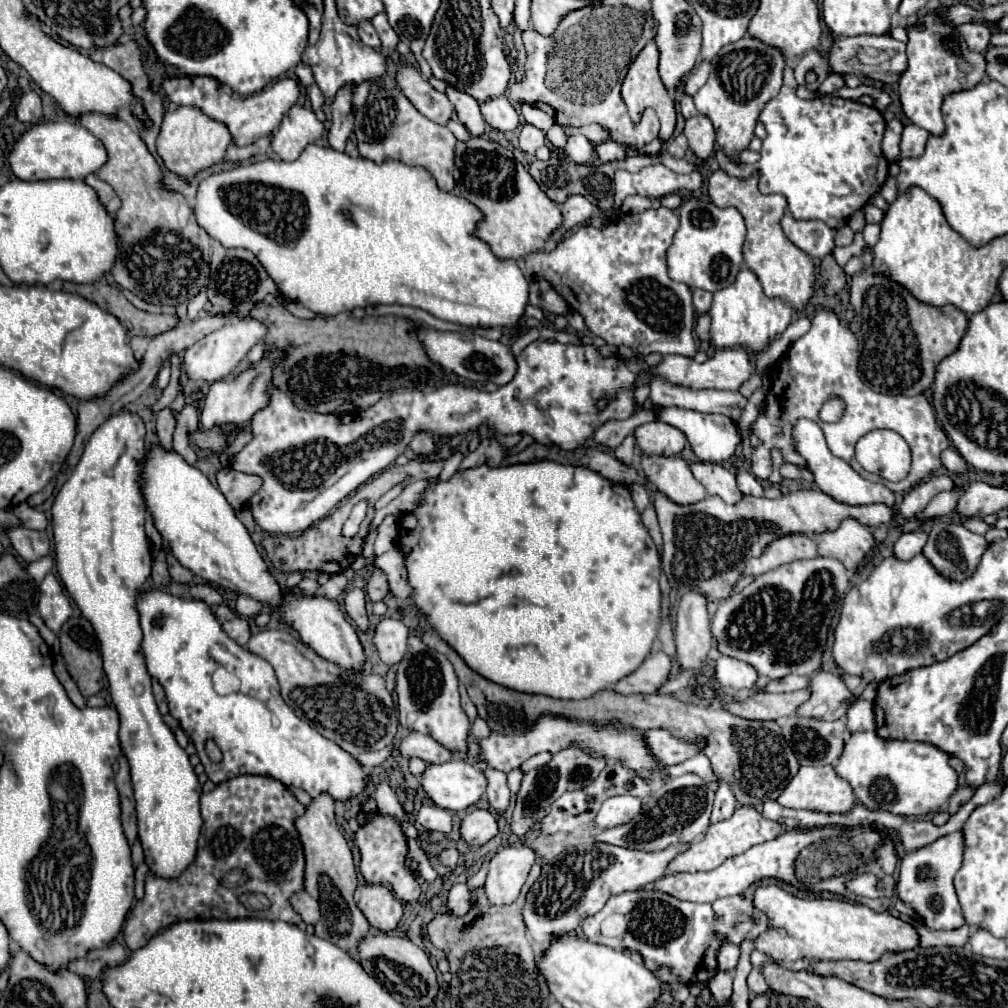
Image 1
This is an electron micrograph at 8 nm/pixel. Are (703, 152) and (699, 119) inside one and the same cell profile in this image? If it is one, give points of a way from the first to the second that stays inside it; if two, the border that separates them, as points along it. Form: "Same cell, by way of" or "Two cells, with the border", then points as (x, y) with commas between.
Same cell, by way of (695, 143), (704, 127)

